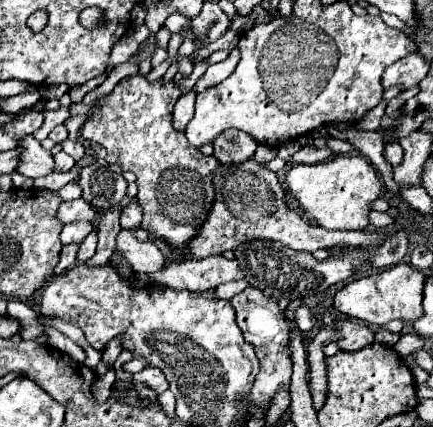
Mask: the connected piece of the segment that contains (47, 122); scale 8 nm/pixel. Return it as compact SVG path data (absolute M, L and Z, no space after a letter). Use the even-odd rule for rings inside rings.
M60 106L59 109L50 111L45 110L44 114L44 122L42 126L34 132L33 136L38 141L42 141L46 139L49 133L60 124L63 124L66 119L70 117L69 107Z

